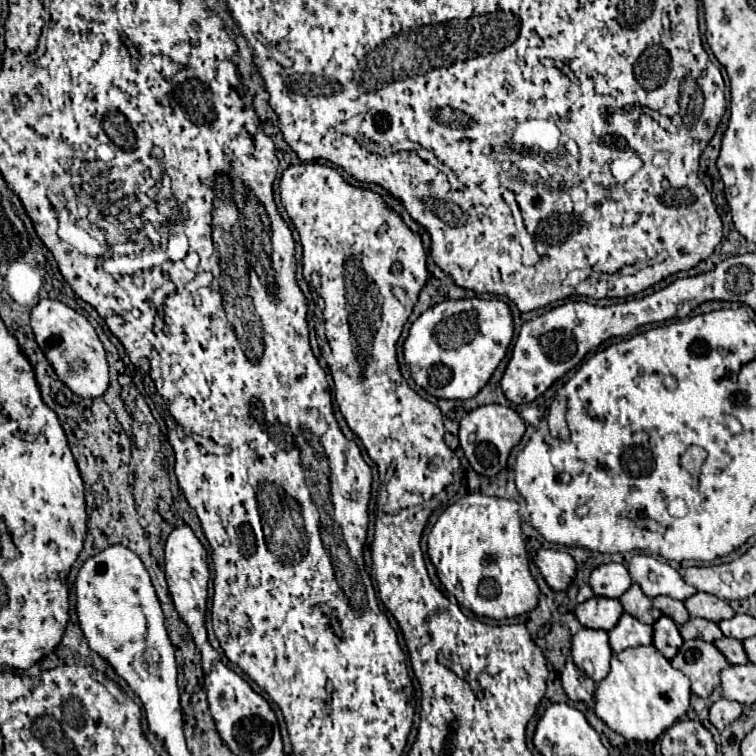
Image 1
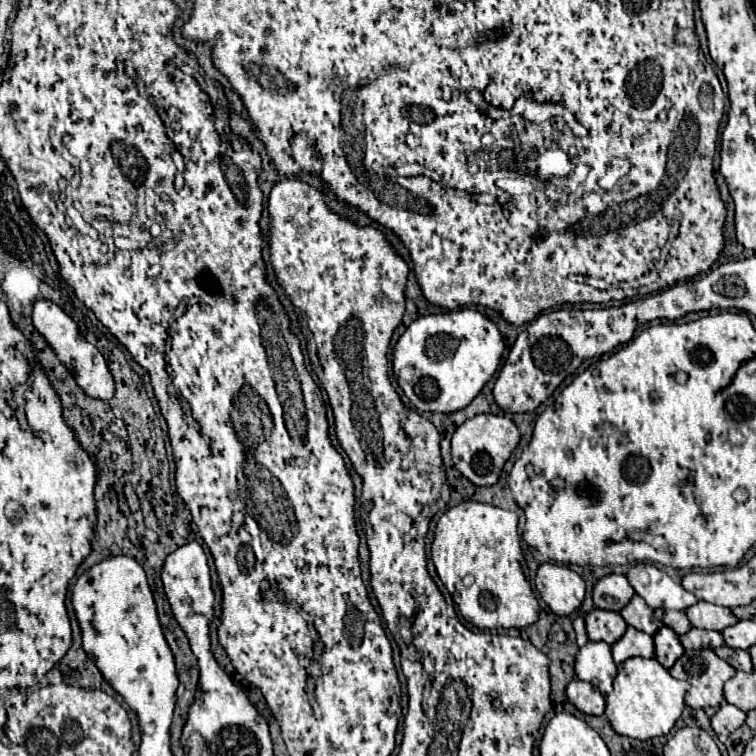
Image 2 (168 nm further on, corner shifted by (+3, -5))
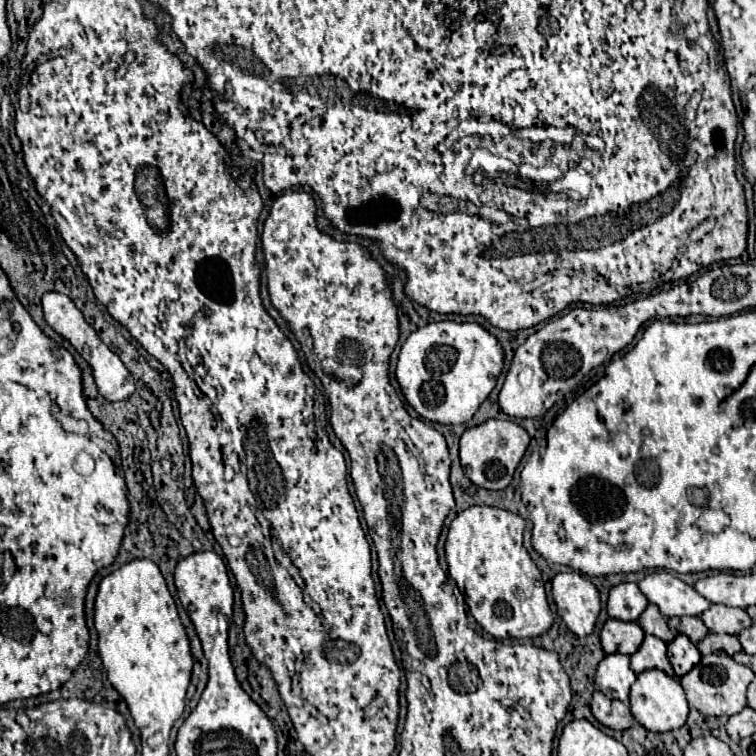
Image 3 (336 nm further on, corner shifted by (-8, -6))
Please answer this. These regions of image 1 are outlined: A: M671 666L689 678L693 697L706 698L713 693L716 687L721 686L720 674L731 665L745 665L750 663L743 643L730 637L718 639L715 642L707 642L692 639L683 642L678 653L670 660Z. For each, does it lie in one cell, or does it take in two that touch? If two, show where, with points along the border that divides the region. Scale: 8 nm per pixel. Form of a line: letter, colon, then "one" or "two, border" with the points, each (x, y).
A: two, border (714, 642), (714, 646), (731, 664)

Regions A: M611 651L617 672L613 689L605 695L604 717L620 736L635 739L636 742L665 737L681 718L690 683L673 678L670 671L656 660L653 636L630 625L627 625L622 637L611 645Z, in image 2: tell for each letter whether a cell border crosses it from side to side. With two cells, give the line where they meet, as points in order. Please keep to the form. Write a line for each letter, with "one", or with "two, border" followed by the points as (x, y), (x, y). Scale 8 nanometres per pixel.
A: two, border (654, 657), (633, 656), (617, 665)

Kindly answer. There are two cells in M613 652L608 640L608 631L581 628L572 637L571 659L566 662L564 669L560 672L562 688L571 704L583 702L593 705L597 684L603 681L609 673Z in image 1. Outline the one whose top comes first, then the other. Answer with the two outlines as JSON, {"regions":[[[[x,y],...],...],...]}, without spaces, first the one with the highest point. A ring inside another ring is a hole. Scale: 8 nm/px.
{"regions":[[[[581,628],[572,637],[571,660],[596,684],[607,677],[613,652],[608,631]]],[[[571,659],[561,670],[560,681],[562,681],[562,688],[571,704],[583,702],[593,705],[597,684],[585,672],[578,669]]]]}

